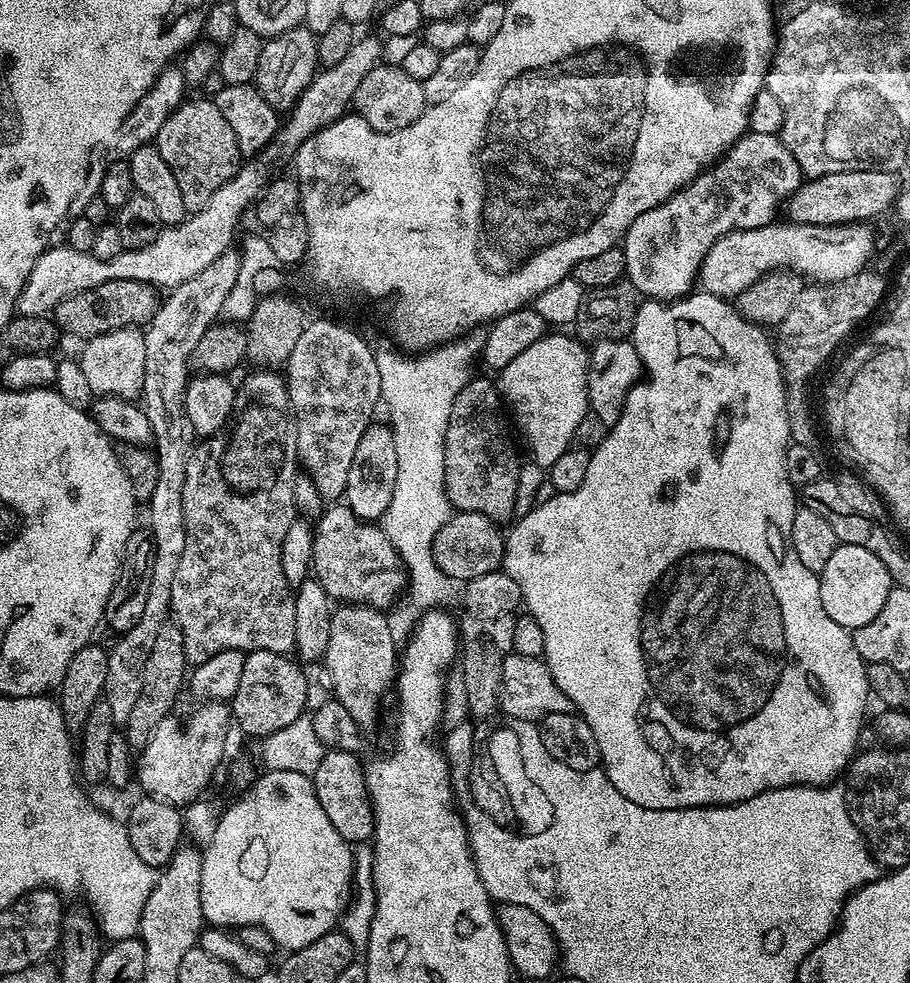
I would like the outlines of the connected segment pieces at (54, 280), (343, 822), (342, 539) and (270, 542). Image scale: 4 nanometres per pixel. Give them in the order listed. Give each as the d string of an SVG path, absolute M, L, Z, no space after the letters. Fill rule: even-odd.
M244 162L236 169L229 180L222 182L210 202L198 211L191 213L181 224L164 226L157 231L154 242L140 248L129 248L118 258L103 260L92 255L91 251L80 248L49 247L34 262L30 278L22 286L20 297L16 300L16 312L21 316L43 316L51 313L66 298L94 286L102 286L107 280L133 280L146 282L160 290L171 290L177 284L185 284L194 274L202 274L214 258L229 251L232 238L240 226L240 215L251 209L259 200L261 193L270 183L270 175L264 168L255 168L255 163Z
M325 751L322 762L318 762L318 770L310 777L318 802L322 802L322 810L326 810L326 818L330 818L334 830L352 846L363 840L371 841L376 831L376 813L372 810L372 799L368 797L366 768L362 760L360 764L360 758L355 752Z
M344 502L325 507L318 523L314 528L311 571L325 594L336 602L368 604L381 610L397 603L402 592L400 556L383 527L360 520Z
M252 370L252 373L238 384L236 391L235 416L227 425L226 430L217 435L203 437L191 451L186 466L185 485L182 491L182 507L185 511L186 548L179 559L178 570L174 573L174 584L171 587L171 619L182 630L182 642L186 650L189 665L197 666L216 655L226 651L236 651L247 654L266 650L288 654L295 649L294 642L294 606L295 595L283 573L282 552L283 539L290 528L292 521L297 519L296 503L292 483L298 471L296 453L296 422L292 412L285 377L276 370ZM228 516L228 528L223 520Z

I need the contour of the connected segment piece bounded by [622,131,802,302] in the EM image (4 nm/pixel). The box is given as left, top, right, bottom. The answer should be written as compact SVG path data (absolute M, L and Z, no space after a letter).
M749 131L740 137L723 157L704 169L690 183L672 195L666 202L646 210L630 222L624 232L622 249L625 254L625 273L629 284L635 286L641 297L671 302L689 295L700 275L702 258L714 246L719 236L737 232L740 228L761 228L777 219L776 211L789 196L800 189L802 173L794 155L786 148L779 135L758 134Z

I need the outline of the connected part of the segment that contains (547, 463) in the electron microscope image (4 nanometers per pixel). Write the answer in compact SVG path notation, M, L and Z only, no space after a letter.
M553 332L546 334L502 368L497 375L499 378L496 378L497 391L516 420L520 434L531 454L529 456L531 461L545 470L551 469L554 462L571 447L578 423L589 411L588 352L579 339L569 336Z

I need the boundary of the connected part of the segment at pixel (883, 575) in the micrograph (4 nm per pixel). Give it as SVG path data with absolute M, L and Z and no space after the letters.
M837 543L834 554L830 554L830 559L826 561L826 566L819 572L820 578L820 597L822 606L826 614L838 626L854 630L858 626L866 626L882 610L886 598L894 587L892 575L882 566L882 558L878 554L870 554L862 546L853 544Z

